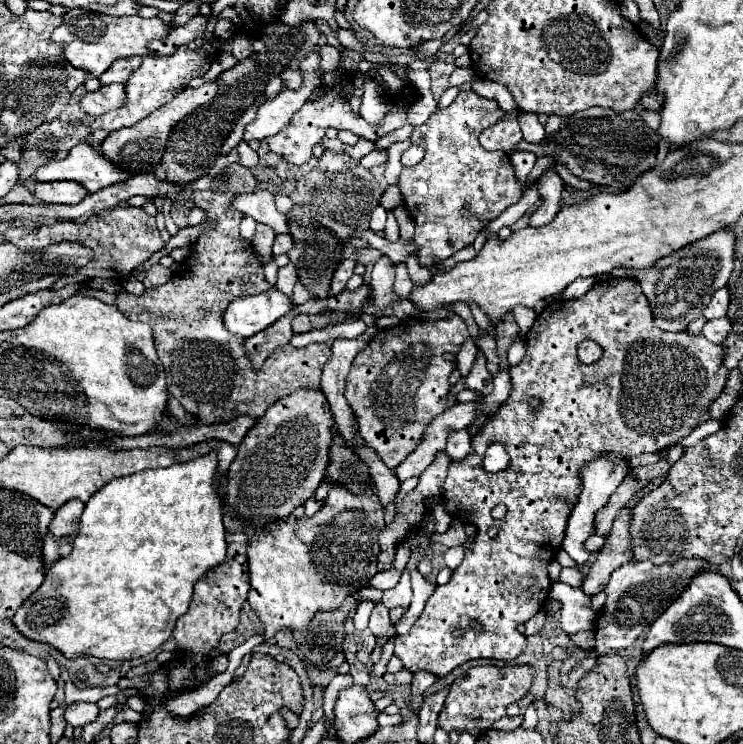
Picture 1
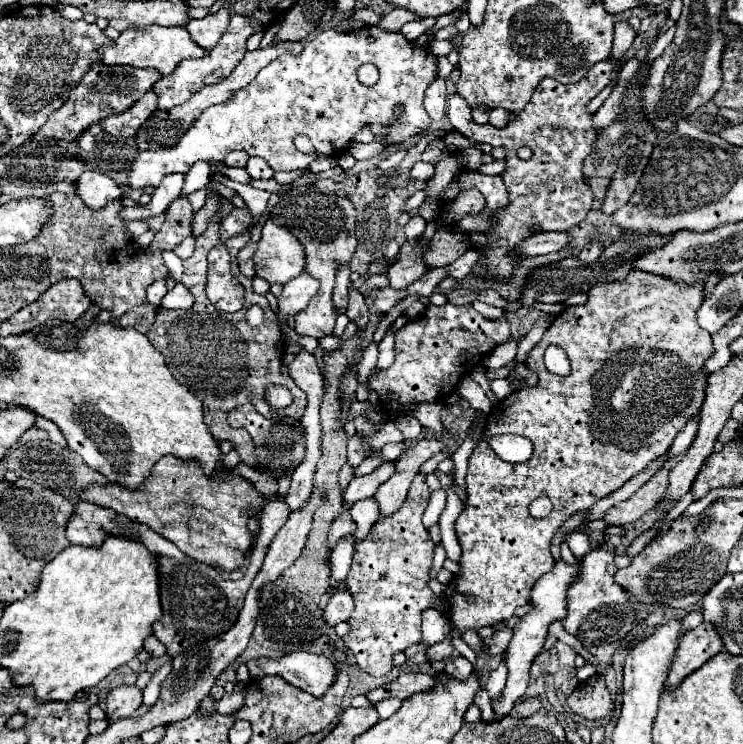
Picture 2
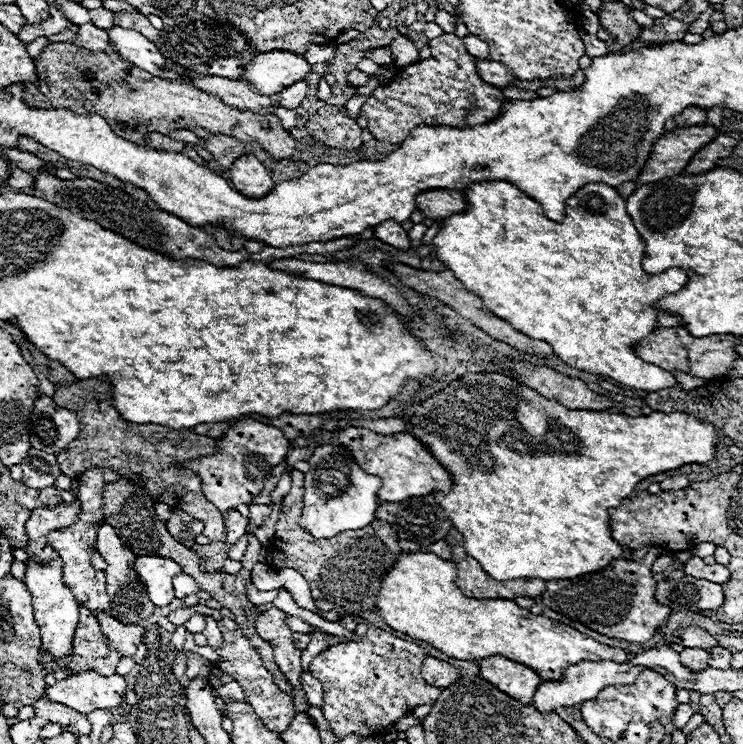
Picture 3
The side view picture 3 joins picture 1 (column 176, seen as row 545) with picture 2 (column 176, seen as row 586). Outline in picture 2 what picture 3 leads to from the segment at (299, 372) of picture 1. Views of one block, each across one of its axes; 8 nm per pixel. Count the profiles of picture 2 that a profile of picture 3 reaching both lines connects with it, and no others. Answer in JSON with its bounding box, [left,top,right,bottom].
[146,200,306,470]

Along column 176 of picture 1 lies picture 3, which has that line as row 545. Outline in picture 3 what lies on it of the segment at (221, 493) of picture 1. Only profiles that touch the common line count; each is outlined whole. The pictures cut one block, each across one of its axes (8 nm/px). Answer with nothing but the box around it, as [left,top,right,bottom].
[402,372,720,582]

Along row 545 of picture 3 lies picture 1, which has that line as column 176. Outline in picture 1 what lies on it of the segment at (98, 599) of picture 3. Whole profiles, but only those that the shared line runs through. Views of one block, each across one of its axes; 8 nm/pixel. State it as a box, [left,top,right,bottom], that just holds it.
[90,38,216,132]

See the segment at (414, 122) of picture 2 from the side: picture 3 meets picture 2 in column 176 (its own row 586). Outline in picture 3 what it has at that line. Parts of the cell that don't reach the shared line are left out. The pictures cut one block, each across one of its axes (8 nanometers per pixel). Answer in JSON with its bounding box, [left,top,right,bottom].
[134,556,182,606]

